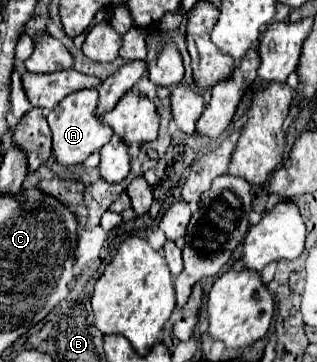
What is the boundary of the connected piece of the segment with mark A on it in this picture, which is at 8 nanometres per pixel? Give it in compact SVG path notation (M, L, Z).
M78 90L66 96L52 112L48 112L48 124L52 130L52 154L60 166L74 166L84 162L92 152L100 150L110 138L112 130L94 116L98 90Z

